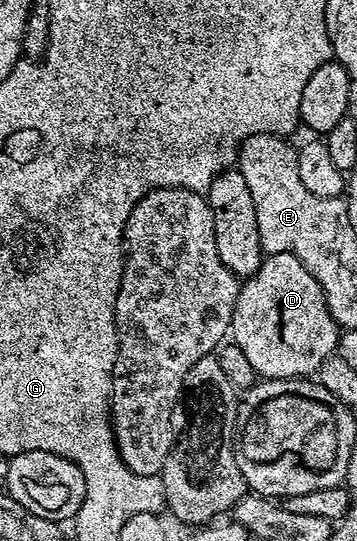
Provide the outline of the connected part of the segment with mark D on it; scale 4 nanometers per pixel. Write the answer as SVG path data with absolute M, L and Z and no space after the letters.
M270 253L265 256L255 275L240 286L230 337L238 347L242 347L246 359L250 359L250 367L254 367L257 378L291 381L319 374L325 359L335 354L341 332L340 326L330 315L330 307L326 307L326 295L318 279L314 279L314 275L310 275L310 271L306 271L306 267L294 255Z

